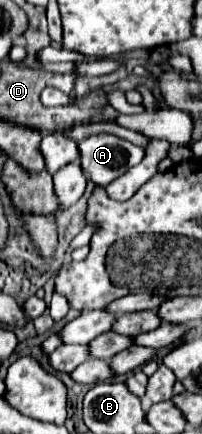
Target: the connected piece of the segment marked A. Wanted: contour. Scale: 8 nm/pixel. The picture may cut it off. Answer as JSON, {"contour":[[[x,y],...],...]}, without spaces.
{"contour":[[[111,133],[91,135],[79,143],[81,167],[89,179],[101,187],[109,185],[113,179],[127,173],[131,167],[141,163],[145,149],[133,145]]]}

